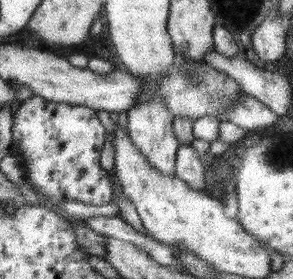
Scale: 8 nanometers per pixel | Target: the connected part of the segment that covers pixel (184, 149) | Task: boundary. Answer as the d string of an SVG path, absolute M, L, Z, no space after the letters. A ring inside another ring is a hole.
M180 144L176 154L175 173L191 190L202 191L205 188L206 167L203 166L197 151L191 145Z

